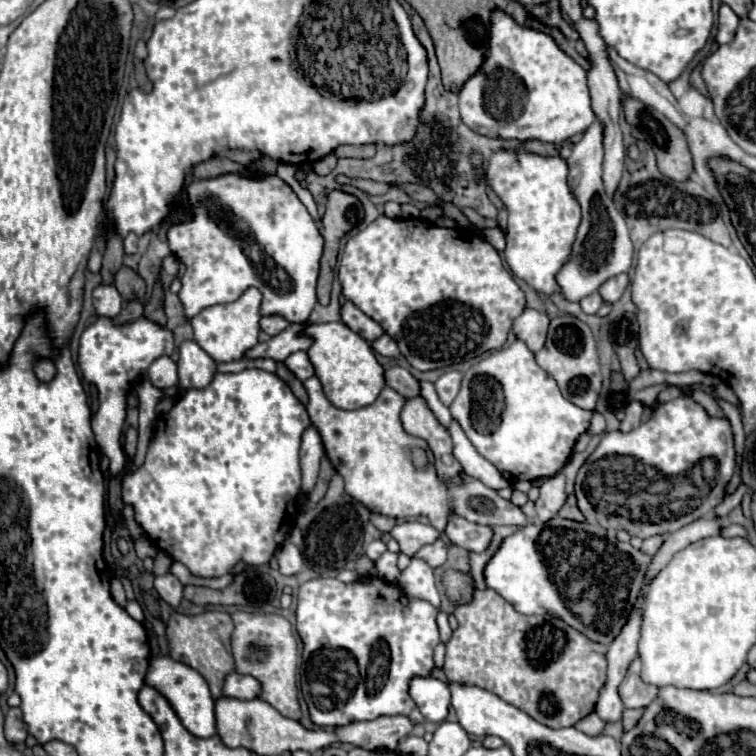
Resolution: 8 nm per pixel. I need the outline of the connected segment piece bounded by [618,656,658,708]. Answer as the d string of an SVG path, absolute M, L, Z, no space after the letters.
M636 656L618 686L618 694L626 708L644 708L658 696L658 686L640 680L640 656Z

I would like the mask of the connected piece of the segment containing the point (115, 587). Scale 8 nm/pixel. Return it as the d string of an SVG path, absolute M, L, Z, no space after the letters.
M112 578L112 582L110 582L110 594L112 594L112 598L114 598L114 602L120 606L120 608L124 608L128 602L126 602L126 596L124 596L124 586L122 586L122 582L118 580L118 578Z

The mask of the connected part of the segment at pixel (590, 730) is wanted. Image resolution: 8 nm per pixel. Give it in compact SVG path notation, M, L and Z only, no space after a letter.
M592 712L590 716L586 716L586 718L582 718L582 720L576 724L576 728L582 730L582 732L586 732L588 736L598 736L598 734L602 734L604 726L606 726L606 722L604 722L598 714L594 714L594 712Z

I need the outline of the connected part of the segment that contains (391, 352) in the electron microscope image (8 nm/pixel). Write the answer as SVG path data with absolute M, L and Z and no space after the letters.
M382 334L378 340L372 342L372 346L374 346L374 350L376 350L378 354L382 354L382 356L388 356L388 358L398 358L398 356L400 356L400 348L398 348L396 340L390 338L388 334Z

